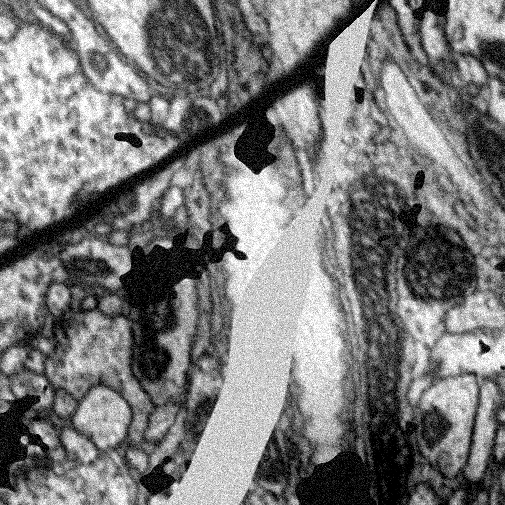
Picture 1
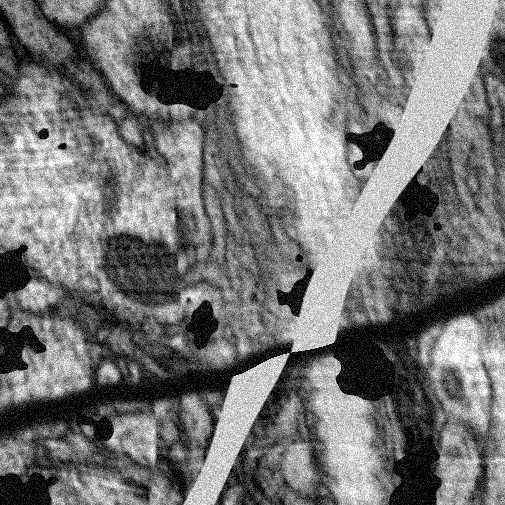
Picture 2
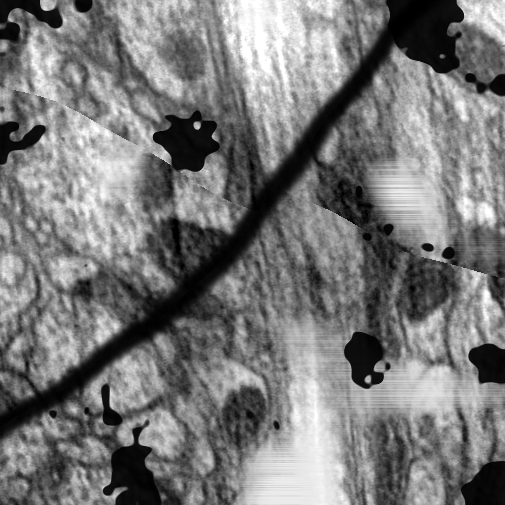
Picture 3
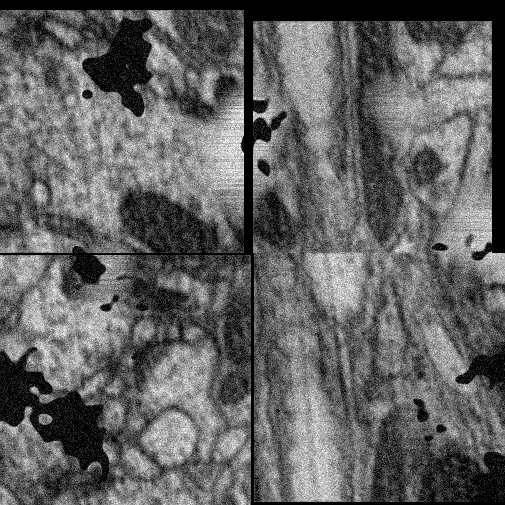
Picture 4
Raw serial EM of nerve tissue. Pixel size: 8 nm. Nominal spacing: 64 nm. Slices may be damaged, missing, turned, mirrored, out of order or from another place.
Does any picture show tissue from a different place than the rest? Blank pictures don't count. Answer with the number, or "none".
none

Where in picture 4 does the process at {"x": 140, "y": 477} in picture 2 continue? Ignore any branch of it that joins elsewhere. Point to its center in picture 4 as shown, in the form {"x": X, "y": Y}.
{"x": 137, "y": 465}

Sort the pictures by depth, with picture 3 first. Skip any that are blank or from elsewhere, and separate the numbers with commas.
3, 2, 1, 4

